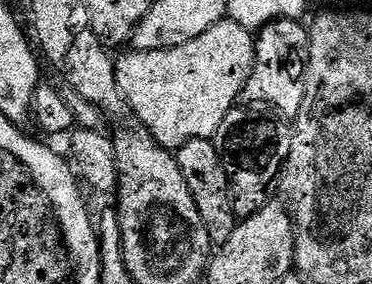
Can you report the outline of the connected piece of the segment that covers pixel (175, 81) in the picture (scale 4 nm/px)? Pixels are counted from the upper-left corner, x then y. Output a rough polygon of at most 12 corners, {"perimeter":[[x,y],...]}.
{"perimeter":[[231,20],[115,59],[125,103],[173,152],[241,101],[253,31]]}

